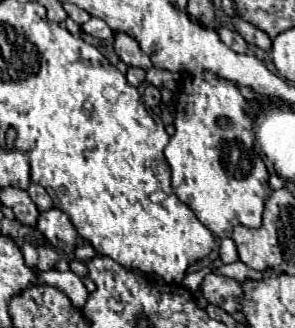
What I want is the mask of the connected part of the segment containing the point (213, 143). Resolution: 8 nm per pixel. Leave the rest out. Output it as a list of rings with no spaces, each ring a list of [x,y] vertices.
[[[206,72],[184,86],[182,110],[174,120],[176,134],[164,148],[176,196],[208,226],[214,236],[230,238],[234,226],[258,228],[268,188],[268,170],[254,150],[252,116],[238,86]]]

